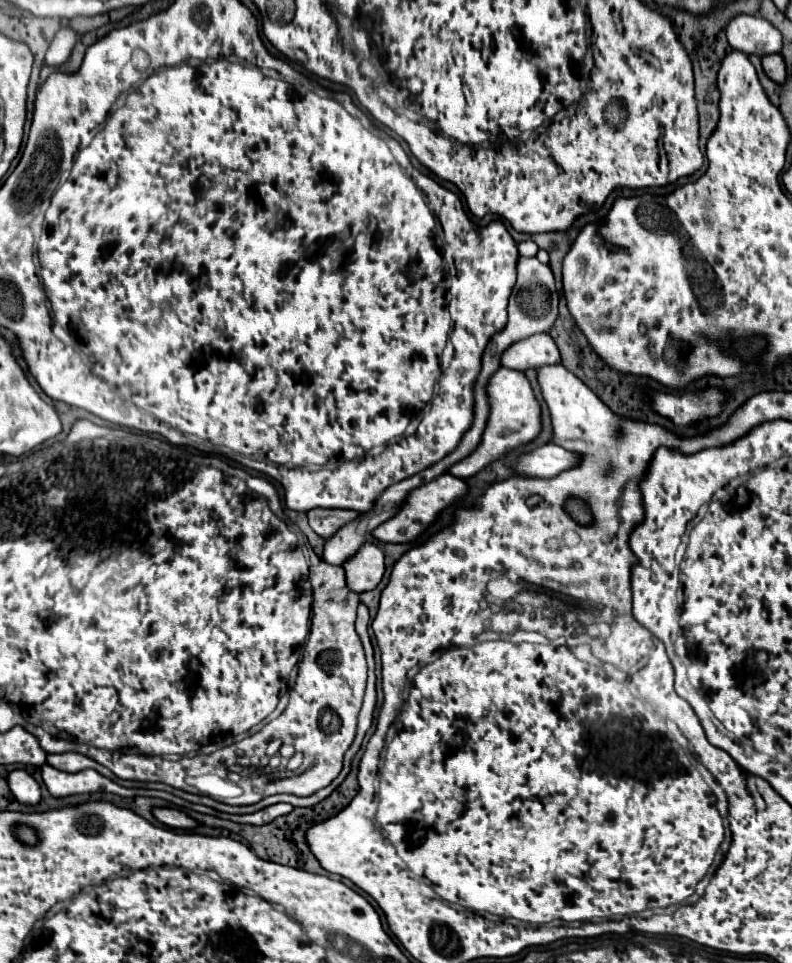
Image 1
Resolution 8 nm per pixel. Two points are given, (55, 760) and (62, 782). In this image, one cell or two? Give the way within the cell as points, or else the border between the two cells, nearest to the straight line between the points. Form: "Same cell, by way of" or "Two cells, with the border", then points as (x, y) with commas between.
Two cells, with the border (46, 762), (55, 769), (60, 769), (67, 773), (78, 773), (83, 769), (95, 769), (101, 775), (117, 783)

